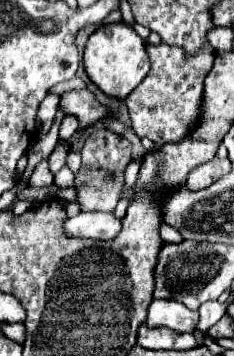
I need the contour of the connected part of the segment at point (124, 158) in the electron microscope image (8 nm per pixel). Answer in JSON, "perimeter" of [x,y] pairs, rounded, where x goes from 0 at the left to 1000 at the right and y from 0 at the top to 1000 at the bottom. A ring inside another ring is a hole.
{"perimeter":[[[406,362],[380,374],[380,385],[355,402],[346,419],[346,475],[321,492],[321,537],[329,537],[329,570],[346,576],[346,593],[483,593],[500,565],[517,559],[526,531],[526,486],[543,458],[560,452],[560,402],[526,385],[509,385],[483,368],[457,362]]]}

